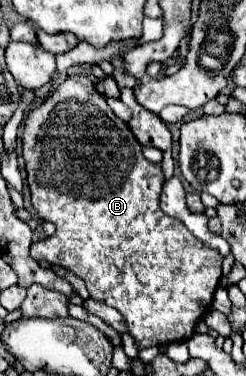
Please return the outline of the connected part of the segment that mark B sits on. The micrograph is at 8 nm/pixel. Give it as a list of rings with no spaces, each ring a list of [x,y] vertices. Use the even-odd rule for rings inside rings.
[[[75,75],[75,77],[65,79],[39,107],[35,107],[27,115],[21,141],[23,141],[23,159],[25,159],[27,181],[29,181],[29,191],[31,191],[31,207],[39,215],[39,219],[51,221],[57,227],[51,237],[31,245],[31,257],[35,261],[49,261],[51,265],[61,265],[61,267],[73,271],[75,275],[79,275],[87,283],[87,289],[89,289],[93,299],[103,301],[103,303],[119,309],[125,315],[127,333],[135,339],[139,349],[161,347],[161,345],[169,345],[169,343],[175,343],[175,341],[187,341],[195,333],[195,325],[211,311],[213,293],[215,293],[215,289],[219,287],[219,281],[221,281],[221,261],[223,261],[223,257],[221,257],[219,251],[209,249],[203,243],[199,243],[183,223],[179,223],[177,219],[171,219],[169,215],[165,215],[161,211],[159,195],[161,195],[161,187],[165,183],[161,165],[151,163],[151,161],[147,161],[143,157],[139,141],[135,139],[135,135],[131,133],[127,123],[123,123],[109,109],[105,97],[95,89],[93,81],[89,77],[85,77],[85,75]]]

